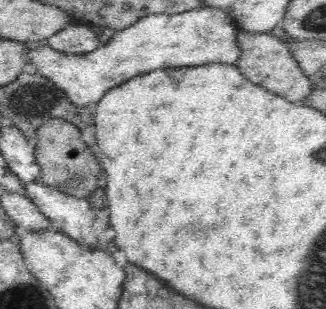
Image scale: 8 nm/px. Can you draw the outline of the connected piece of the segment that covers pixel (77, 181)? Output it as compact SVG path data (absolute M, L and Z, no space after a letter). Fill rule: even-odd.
M52 118L40 124L34 137L34 156L40 165L40 183L83 199L98 188L96 182L100 166L96 162L94 150L86 144L75 124L60 118Z

